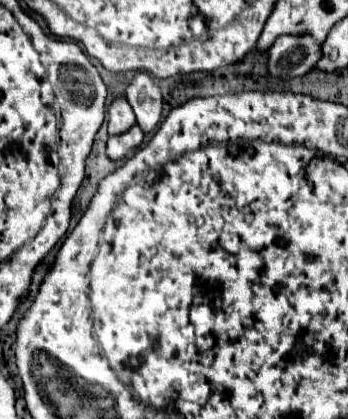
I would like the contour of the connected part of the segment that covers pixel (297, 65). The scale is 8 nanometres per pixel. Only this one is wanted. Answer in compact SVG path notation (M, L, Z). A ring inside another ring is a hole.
M280 35L270 47L268 71L276 77L300 77L322 57L322 43L312 35Z

